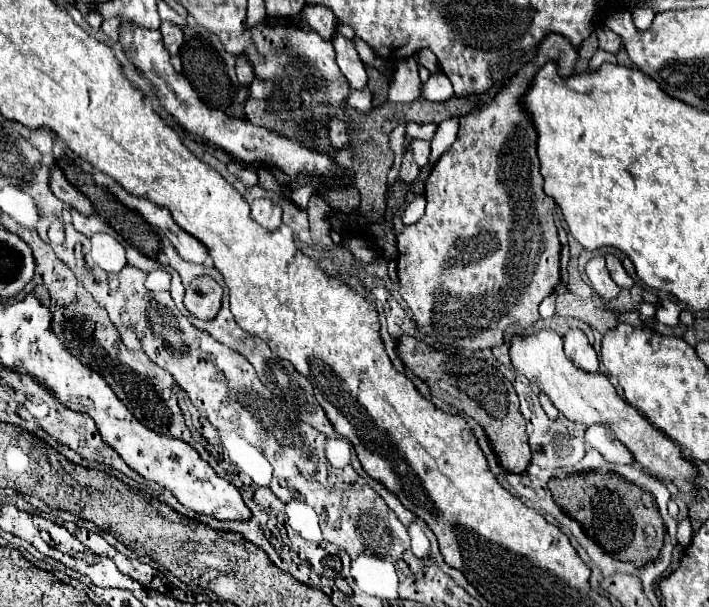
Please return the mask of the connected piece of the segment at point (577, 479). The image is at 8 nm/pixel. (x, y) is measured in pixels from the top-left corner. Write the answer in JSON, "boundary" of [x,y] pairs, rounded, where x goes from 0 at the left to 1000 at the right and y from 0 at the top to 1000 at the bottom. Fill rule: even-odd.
{"boundary":[[[811,779],[800,786],[780,786],[774,792],[783,829],[817,865],[822,875],[862,918],[887,924],[898,937],[924,924],[935,904],[938,868],[924,829],[910,829],[910,809],[896,796],[865,779]]]}

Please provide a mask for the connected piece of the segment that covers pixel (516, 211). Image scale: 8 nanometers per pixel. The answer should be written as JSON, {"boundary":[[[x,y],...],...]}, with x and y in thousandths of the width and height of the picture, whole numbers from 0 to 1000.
{"boundary":[[[786,54],[769,58],[769,64],[757,77],[757,91],[743,107],[738,107],[738,114],[726,127],[721,127],[709,140],[709,147],[693,163],[693,170],[684,173],[684,180],[678,176],[676,186],[661,186],[661,189],[656,189],[650,196],[650,209],[647,209],[647,219],[645,219],[642,236],[611,272],[608,288],[599,298],[599,328],[602,328],[599,354],[588,367],[571,374],[560,387],[560,407],[563,407],[563,437],[560,437],[563,440],[563,483],[571,493],[571,499],[577,502],[577,509],[583,512],[583,522],[585,522],[585,532],[588,532],[588,542],[591,542],[594,552],[602,552],[602,555],[608,555],[616,565],[642,568],[642,572],[661,575],[661,578],[681,578],[681,575],[695,575],[695,572],[709,568],[709,552],[712,552],[712,542],[718,535],[732,535],[732,539],[740,539],[743,542],[743,539],[752,539],[760,529],[760,512],[757,512],[760,499],[772,486],[777,486],[780,476],[786,473],[786,466],[791,463],[791,453],[788,453],[788,414],[791,414],[791,400],[786,394],[786,374],[780,367],[783,331],[774,321],[769,321],[769,315],[766,315],[766,292],[760,285],[757,236],[755,236],[757,232],[757,219],[755,219],[755,209],[752,209],[749,196],[735,180],[735,160],[740,157],[743,143],[749,140],[749,130],[755,127],[755,120],[772,100],[786,100],[788,104],[788,120],[791,124],[805,124],[814,94],[817,94],[817,87],[814,87],[811,77],[803,74],[800,61],[786,58]]]}

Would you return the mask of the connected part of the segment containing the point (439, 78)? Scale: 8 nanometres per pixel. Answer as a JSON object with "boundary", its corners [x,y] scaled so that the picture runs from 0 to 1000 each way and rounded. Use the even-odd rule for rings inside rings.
{"boundary":[[[616,117],[597,137],[594,160],[606,168],[626,168],[639,160],[636,133],[628,127],[625,117]]]}

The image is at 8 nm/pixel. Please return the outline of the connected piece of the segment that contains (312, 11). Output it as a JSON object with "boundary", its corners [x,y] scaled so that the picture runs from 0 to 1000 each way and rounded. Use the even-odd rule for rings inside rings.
{"boundary":[[[430,8],[425,18],[425,31],[456,64],[467,64],[472,58],[475,28],[456,8]]]}

